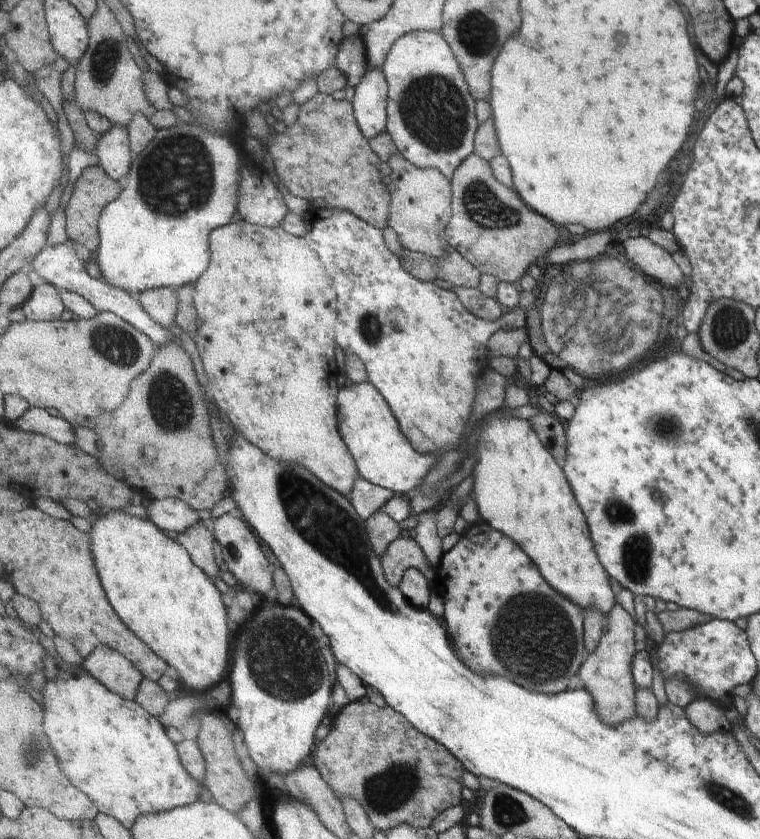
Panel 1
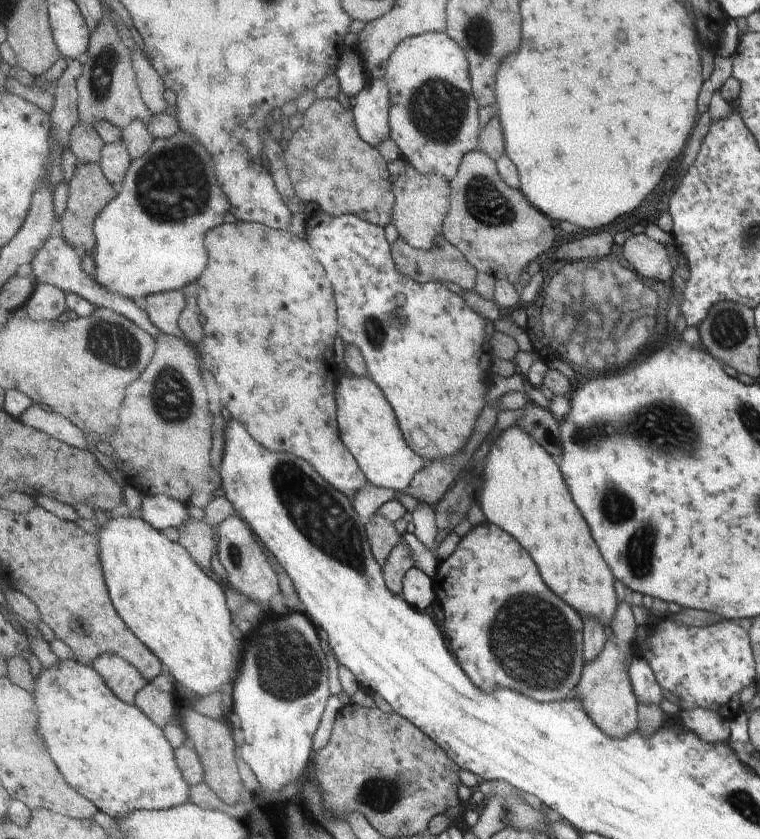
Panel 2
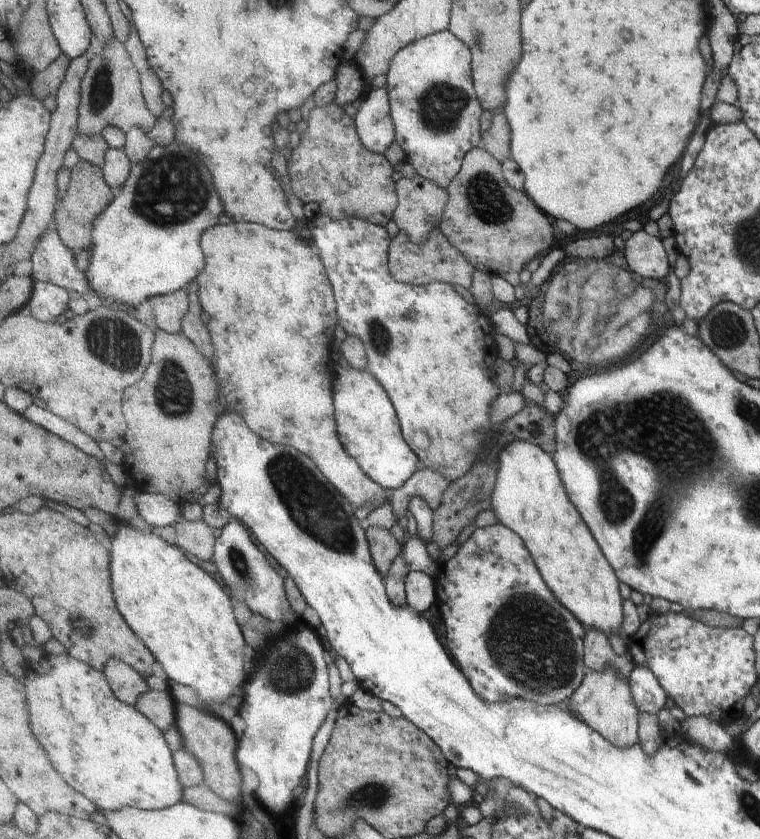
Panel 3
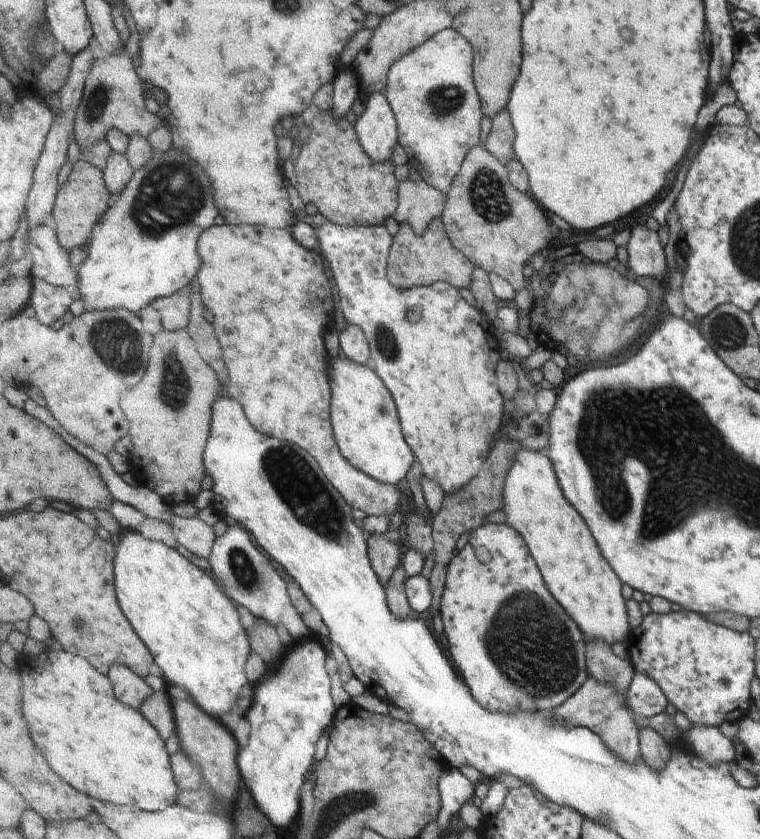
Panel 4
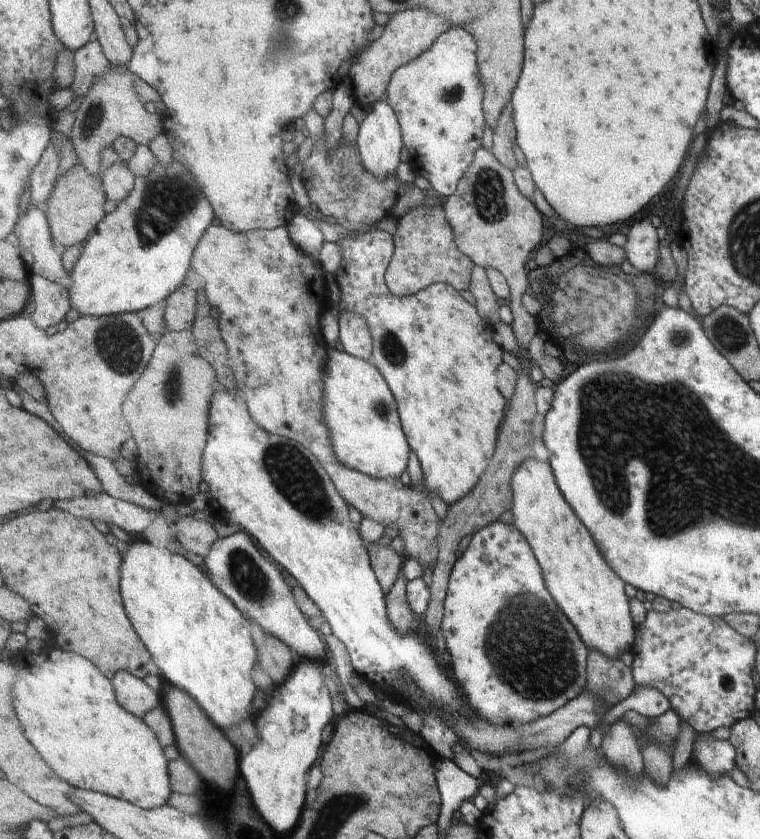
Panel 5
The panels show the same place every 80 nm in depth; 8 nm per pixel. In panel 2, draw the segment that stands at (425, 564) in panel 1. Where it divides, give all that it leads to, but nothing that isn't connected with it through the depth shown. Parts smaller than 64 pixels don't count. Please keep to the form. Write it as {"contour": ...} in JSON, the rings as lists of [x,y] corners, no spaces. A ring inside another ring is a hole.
{"contour":[[[405,542],[399,543],[387,559],[386,565],[383,567],[386,576],[387,586],[390,587],[391,592],[396,595],[401,595],[404,589],[403,581],[406,574],[410,572],[415,566],[411,550]]]}

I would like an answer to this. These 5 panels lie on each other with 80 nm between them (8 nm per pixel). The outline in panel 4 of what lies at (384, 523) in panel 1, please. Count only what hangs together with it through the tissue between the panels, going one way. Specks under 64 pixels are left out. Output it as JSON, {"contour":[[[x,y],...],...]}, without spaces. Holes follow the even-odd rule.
{"contour":[[[384,535],[367,536],[371,564],[379,575],[383,586],[392,580],[394,572],[401,565],[402,553],[397,544],[393,544]]]}

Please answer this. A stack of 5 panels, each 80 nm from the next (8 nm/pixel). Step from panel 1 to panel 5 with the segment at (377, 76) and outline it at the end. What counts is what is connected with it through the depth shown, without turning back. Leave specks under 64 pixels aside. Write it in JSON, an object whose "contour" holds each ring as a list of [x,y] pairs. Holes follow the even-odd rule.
{"contour":[[[375,103],[371,110],[367,111],[366,118],[359,126],[357,146],[362,154],[362,163],[373,176],[378,176],[379,179],[396,176],[405,143],[398,114],[389,103]]]}

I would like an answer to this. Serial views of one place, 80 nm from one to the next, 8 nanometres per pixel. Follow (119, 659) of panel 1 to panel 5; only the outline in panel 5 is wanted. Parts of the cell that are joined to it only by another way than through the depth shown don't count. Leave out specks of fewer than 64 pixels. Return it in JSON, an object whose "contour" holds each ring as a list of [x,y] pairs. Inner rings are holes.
{"contour":[[[119,671],[113,678],[115,693],[118,701],[131,714],[137,715],[139,718],[155,709],[162,704],[163,695],[153,690],[145,679],[137,678],[129,671]]]}

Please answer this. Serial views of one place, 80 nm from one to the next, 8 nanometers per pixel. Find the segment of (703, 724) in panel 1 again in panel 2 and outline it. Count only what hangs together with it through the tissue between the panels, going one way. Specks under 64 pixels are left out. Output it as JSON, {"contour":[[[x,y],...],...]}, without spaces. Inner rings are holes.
{"contour":[[[697,706],[681,711],[678,718],[683,726],[697,733],[705,742],[727,743],[729,740],[728,720],[716,715],[712,710]]]}

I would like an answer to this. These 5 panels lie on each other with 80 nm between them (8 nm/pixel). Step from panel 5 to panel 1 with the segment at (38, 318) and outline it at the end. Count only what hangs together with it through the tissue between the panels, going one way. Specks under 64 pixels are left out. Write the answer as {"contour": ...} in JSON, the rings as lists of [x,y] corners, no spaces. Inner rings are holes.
{"contour":[[[47,282],[35,287],[21,308],[27,319],[43,322],[62,320],[67,309],[60,292]]]}

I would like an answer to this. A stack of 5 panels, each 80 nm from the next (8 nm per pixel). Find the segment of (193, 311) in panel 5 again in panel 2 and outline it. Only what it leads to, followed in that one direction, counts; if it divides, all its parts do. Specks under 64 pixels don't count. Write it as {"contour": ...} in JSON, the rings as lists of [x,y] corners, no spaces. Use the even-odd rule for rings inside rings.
{"contour":[[[181,291],[152,294],[146,298],[146,301],[147,314],[155,326],[158,326],[165,334],[186,339],[186,334],[178,323],[181,313],[186,307],[186,298]]]}

